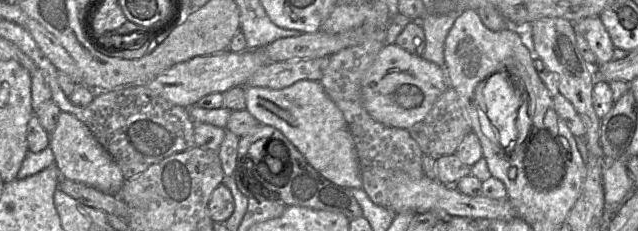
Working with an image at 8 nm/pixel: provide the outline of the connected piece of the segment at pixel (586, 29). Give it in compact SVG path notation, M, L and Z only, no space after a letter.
M586 17L573 22L575 33L581 34L587 41L590 50L594 53L597 66L614 60L614 45L608 32L599 17Z

